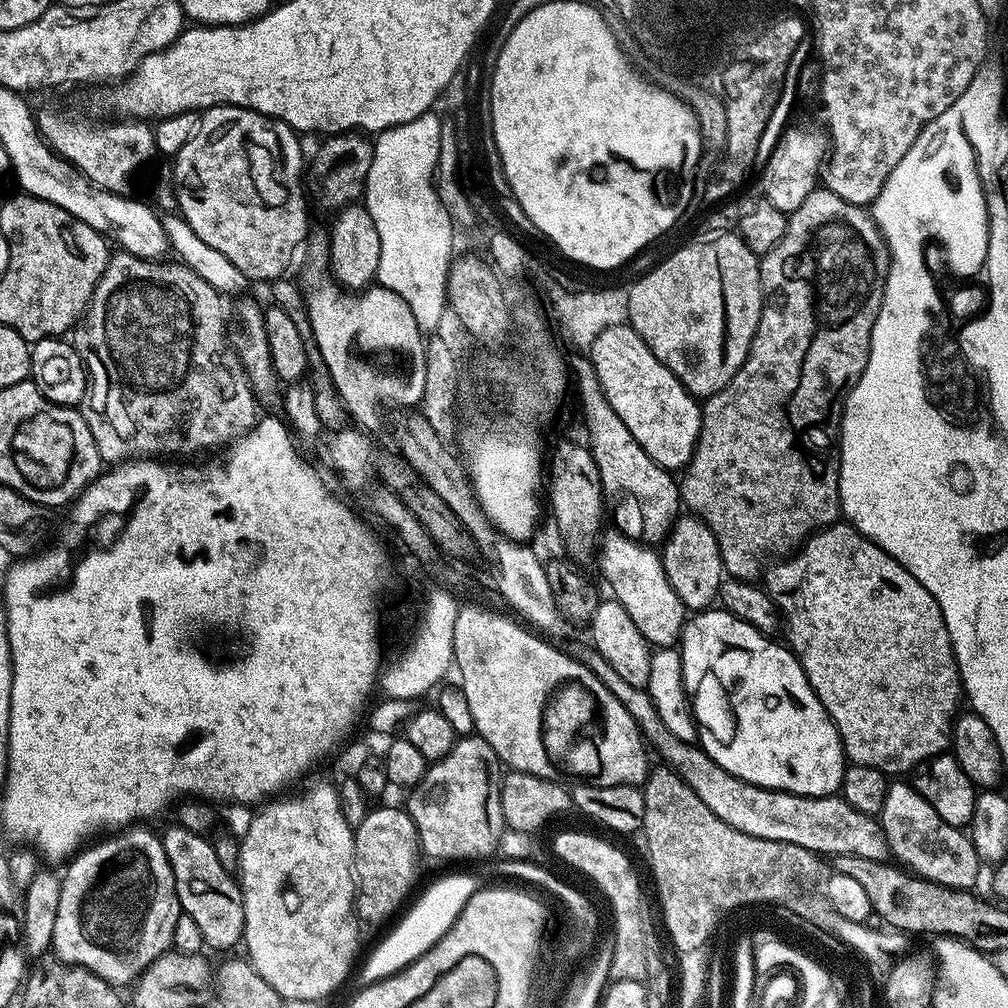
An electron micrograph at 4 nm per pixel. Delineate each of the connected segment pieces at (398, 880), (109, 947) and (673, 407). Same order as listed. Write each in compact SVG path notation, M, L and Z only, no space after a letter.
M373 807L362 818L362 822L355 825L354 839L356 842L356 858L354 861L354 875L356 877L356 915L361 921L369 920L372 924L380 924L387 916L392 916L401 911L400 903L408 896L412 883L416 880L416 859L421 859L422 849L416 827L407 811L400 808Z
M128 826L115 834L105 835L108 837L97 844L89 843L71 857L60 882L61 898L51 951L58 959L82 966L113 986L131 985L163 952L172 948L174 926L178 926L178 918L182 915L164 841L157 833L155 836L150 829L140 827L144 826Z
M630 325L610 326L602 334L598 334L590 349L590 359L598 374L598 382L602 384L602 394L606 394L606 402L614 406L614 414L618 414L626 430L634 434L634 442L638 442L638 446L642 446L642 450L646 450L646 454L654 458L659 468L687 468L696 449L696 439L700 437L701 401L685 388L683 382L665 364L654 358L650 346L642 342L642 338Z

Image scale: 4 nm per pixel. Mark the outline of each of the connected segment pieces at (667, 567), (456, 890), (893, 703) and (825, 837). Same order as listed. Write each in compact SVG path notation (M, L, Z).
M691 514L681 515L662 545L662 559L666 578L670 586L674 586L674 594L678 594L685 609L708 610L717 603L720 583L726 579L726 573L718 542L704 521Z
M450 874L430 885L412 908L401 915L402 920L392 932L371 952L362 968L362 982L369 984L385 980L412 964L445 936L477 890L478 883L468 874Z
M837 522L812 533L807 540L799 545L795 554L787 558L780 558L777 564L769 563L762 572L762 587L768 597L774 602L779 619L782 621L783 639L787 647L796 656L796 661L802 666L814 694L822 702L826 714L834 722L844 747L844 755L853 764L874 766L874 770L884 773L889 778L896 778L899 772L911 773L920 764L932 759L934 756L943 756L949 751L952 743L952 726L961 711L962 685L960 671L956 665L956 655L950 642L950 634L946 630L946 622L942 618L942 610L938 602L934 602L934 594L910 574L897 560L890 558L886 550L882 550L868 540L848 522Z
M590 646L585 648L582 654L579 653L580 662L604 683L606 690L610 690L610 694L614 694L614 698L618 698L622 706L626 706L626 710L639 726L644 740L651 747L653 744L657 752L669 760L666 762L684 777L690 790L694 790L694 794L698 794L698 798L702 798L702 802L706 802L706 806L710 806L710 810L714 810L714 814L718 814L722 822L734 826L736 830L742 830L744 834L756 838L770 838L774 842L790 842L824 858L856 855L858 858L882 861L889 859L888 843L877 817L854 810L854 806L850 806L839 794L799 796L793 792L780 792L777 788L763 788L730 775L711 760L703 748L682 742L674 738L670 730L666 730L662 718L658 718L658 710L654 710L654 702L647 690L630 686L630 682L621 678L618 670L614 670L614 666L610 666L610 662L606 662L600 652Z

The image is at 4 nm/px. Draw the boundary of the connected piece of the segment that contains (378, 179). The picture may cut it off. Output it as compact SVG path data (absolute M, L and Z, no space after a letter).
M429 110L424 112L418 118L414 118L410 122L402 122L398 126L394 126L393 128L387 128L385 132L379 133L375 137L374 143L372 145L372 161L370 162L370 174L366 174L366 182L364 183L364 195L362 197L362 203L364 205L364 209L370 214L370 218L374 218L374 226L378 230L378 242L382 242L382 254L380 255L380 261L378 262L378 270L376 271L376 280L378 281L379 287L385 288L386 290L390 290L394 294L398 294L398 298L402 298L402 302L406 302L406 306L410 306L410 310L414 314L414 322L418 324L421 332L425 334L432 334L437 331L439 324L444 320L444 312L446 316L446 309L448 308L448 269L452 267L452 262L454 259L454 253L452 253L452 231L454 231L454 225L452 219L450 218L450 214L446 214L446 206L442 206L442 202L438 198L438 194L436 193L436 163L439 158L439 128L441 117L439 115L435 116L435 111Z

